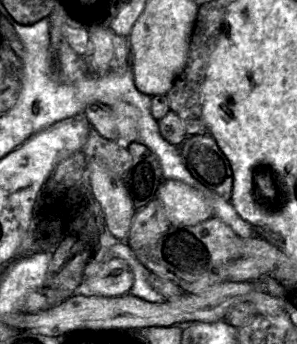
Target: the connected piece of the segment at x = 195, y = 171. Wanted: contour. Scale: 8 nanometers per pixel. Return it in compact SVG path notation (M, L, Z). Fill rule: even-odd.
M209 133L186 136L178 147L182 161L190 174L206 188L230 201L233 172L215 139Z

